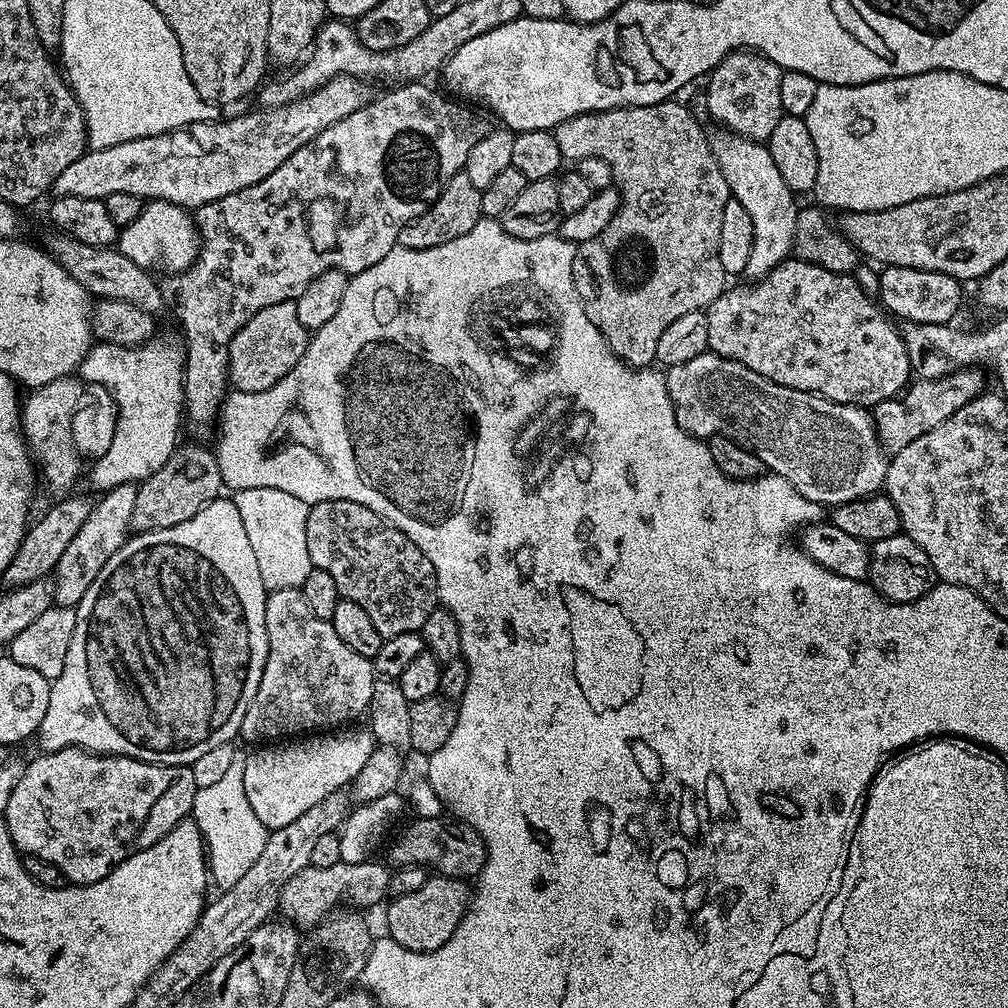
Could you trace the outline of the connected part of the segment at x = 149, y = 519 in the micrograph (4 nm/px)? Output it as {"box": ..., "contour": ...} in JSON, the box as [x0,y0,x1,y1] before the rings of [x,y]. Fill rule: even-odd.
{"box":[132,443,224,534],"contour":[[[181,443],[166,462],[166,466],[162,466],[162,470],[154,470],[150,478],[139,481],[134,498],[132,532],[139,534],[178,526],[178,522],[194,518],[198,510],[217,499],[223,488],[224,483],[218,470],[215,451],[209,447],[203,448],[200,444]]]}

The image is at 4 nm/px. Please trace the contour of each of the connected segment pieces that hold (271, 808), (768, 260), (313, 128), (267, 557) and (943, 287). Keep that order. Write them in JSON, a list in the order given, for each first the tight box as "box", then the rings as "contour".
[{"box":[244,726,378,830],"contour":[[[344,726],[339,730],[324,730],[319,734],[305,734],[299,738],[289,739],[287,742],[273,742],[267,746],[257,747],[244,756],[244,789],[246,790],[246,802],[250,802],[254,814],[258,814],[258,822],[269,830],[287,826],[306,814],[310,806],[322,802],[330,794],[341,791],[345,786],[351,785],[356,776],[366,766],[366,758],[378,746],[376,737],[367,727],[352,728],[356,726]]]},{"box":[710,130,798,278],"contour":[[[727,130],[713,131],[710,136],[712,153],[726,178],[731,199],[742,202],[745,210],[750,210],[750,219],[754,222],[754,246],[750,258],[746,261],[743,275],[748,278],[768,276],[774,266],[793,255],[794,222],[798,211],[797,193],[786,184],[774,160],[770,156],[767,143],[759,140],[747,140],[736,132]]]},{"box":[50,76,370,210],"contour":[[[335,76],[330,82],[313,90],[309,96],[277,108],[263,107],[260,112],[232,116],[229,120],[203,120],[201,124],[188,124],[185,128],[176,128],[157,136],[134,138],[130,142],[118,142],[118,146],[86,150],[82,158],[70,162],[70,166],[66,166],[62,174],[58,174],[50,192],[53,197],[73,196],[103,201],[110,194],[134,194],[145,202],[164,200],[187,210],[195,210],[206,202],[214,202],[218,198],[226,198],[226,194],[234,194],[234,190],[246,190],[246,186],[262,182],[266,174],[274,174],[274,170],[278,170],[278,166],[282,166],[282,162],[286,162],[286,158],[290,158],[294,150],[322,134],[322,130],[334,126],[334,122],[342,122],[350,114],[354,114],[354,110],[366,106],[370,99],[368,88],[369,85],[357,76]]]},{"box":[232,487,313,591],"contour":[[[269,487],[238,491],[232,499],[245,523],[265,588],[268,591],[300,588],[313,568],[306,543],[306,518],[310,506],[294,494]]]},{"box":[879,266,961,326],"contour":[[[906,266],[885,267],[880,272],[879,303],[885,312],[897,321],[913,326],[944,326],[956,316],[960,308],[961,281],[950,274],[938,274],[934,270],[914,270]]]}]

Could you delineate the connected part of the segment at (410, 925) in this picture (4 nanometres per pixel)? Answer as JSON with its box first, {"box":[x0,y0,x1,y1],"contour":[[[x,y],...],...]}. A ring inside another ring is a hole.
{"box":[387,874,470,952],"contour":[[[439,874],[429,875],[426,886],[419,890],[413,890],[410,894],[402,894],[391,901],[392,905],[388,908],[388,932],[387,935],[398,946],[402,946],[411,952],[433,952],[438,950],[458,930],[462,918],[468,912],[468,902],[470,899],[470,888],[463,880],[455,880],[449,876]]]}

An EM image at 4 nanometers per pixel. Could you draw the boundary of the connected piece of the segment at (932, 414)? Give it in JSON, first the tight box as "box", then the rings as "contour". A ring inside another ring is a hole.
{"box":[875,366,985,454],"contour":[[[973,366],[957,368],[955,372],[933,380],[917,379],[909,383],[898,398],[883,400],[875,405],[876,434],[881,444],[889,453],[894,454],[902,450],[902,446],[910,446],[914,438],[922,438],[922,434],[930,434],[934,426],[942,426],[942,422],[946,422],[950,414],[958,414],[958,410],[962,410],[966,402],[978,398],[985,391],[983,374],[985,375],[979,367]]]}

